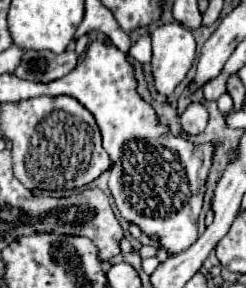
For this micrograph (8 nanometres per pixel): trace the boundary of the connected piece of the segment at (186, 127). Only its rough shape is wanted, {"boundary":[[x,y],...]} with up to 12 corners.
{"boundary":[[192,102],[180,116],[188,136],[204,132],[208,112],[204,104]]}

